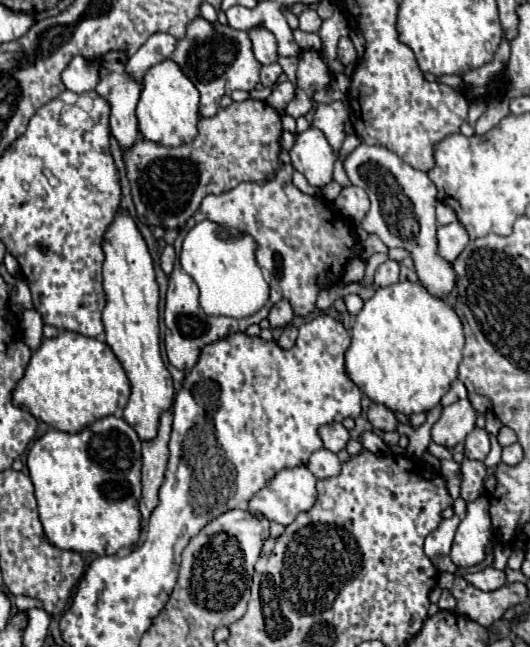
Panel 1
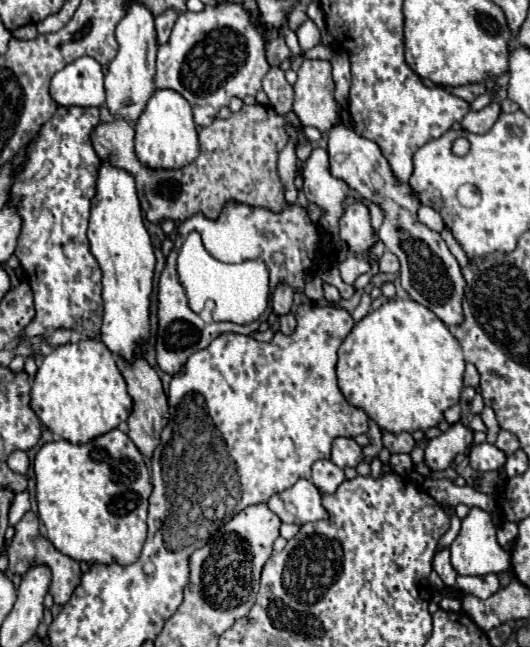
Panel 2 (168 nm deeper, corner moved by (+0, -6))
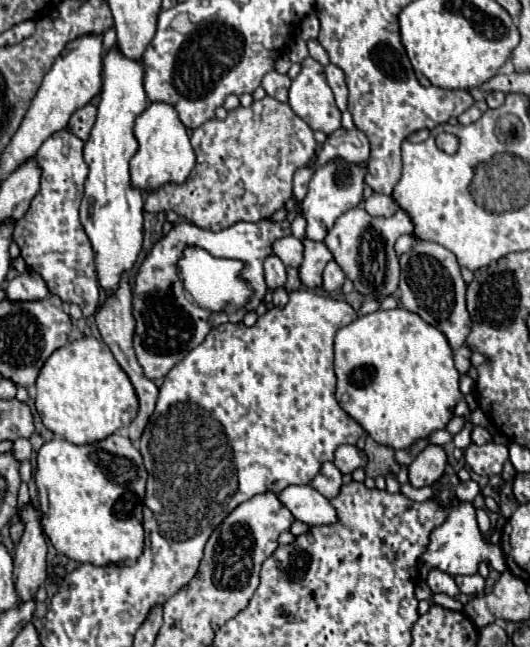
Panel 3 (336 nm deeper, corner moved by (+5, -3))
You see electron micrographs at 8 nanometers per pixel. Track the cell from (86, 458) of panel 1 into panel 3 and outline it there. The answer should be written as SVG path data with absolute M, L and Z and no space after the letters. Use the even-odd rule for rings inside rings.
M115 433L103 441L91 445L75 445L67 439L55 437L47 441L37 455L37 473L35 473L39 503L43 513L43 529L51 539L57 553L77 561L91 565L111 565L125 563L133 565L137 557L143 553L143 497L145 497L145 481L147 471L143 467L141 453L133 447L133 443Z

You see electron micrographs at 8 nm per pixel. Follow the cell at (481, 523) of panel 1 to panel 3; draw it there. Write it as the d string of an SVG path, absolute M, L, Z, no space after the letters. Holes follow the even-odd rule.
M459 503L457 507L453 507L449 511L445 523L441 527L437 527L435 533L431 533L431 541L429 541L427 549L423 551L421 561L429 569L439 569L439 571L449 573L453 577L455 575L475 575L477 565L481 561L489 561L489 565L493 569L497 569L499 573L503 573L507 569L501 549L497 545L485 543L485 539L481 537L481 531L477 527L477 517L475 517L473 503Z

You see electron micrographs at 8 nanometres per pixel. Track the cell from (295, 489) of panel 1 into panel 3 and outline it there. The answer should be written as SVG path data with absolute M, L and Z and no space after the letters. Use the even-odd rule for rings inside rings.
M289 485L279 499L295 519L307 525L335 525L335 507L311 485Z

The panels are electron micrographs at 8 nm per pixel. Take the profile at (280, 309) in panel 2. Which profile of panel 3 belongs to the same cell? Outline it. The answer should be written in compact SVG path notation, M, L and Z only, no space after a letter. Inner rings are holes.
M271 255L265 261L265 281L269 289L277 289L285 285L285 265L277 255Z

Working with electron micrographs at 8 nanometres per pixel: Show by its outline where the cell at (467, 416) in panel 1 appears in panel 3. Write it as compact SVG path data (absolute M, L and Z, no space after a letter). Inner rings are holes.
M429 445L409 465L409 483L413 487L431 487L445 473L447 455L439 445Z

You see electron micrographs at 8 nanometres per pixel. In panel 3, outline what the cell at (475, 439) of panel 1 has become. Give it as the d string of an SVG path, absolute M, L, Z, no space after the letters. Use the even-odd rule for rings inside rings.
M489 441L485 445L469 445L465 449L465 461L477 475L501 475L503 463L509 459L509 447L503 443Z

